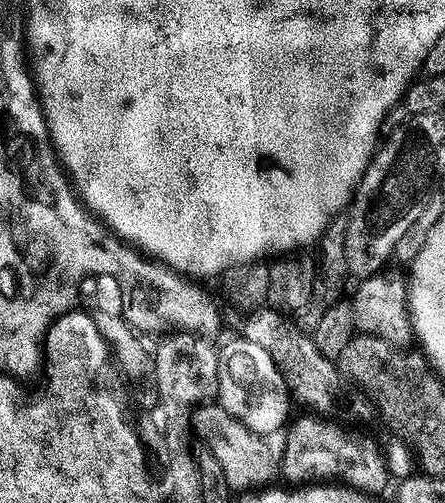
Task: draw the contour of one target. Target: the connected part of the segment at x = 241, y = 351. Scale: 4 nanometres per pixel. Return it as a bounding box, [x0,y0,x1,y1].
[218,337,290,437]

